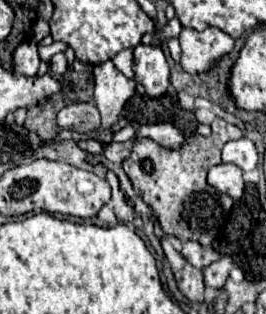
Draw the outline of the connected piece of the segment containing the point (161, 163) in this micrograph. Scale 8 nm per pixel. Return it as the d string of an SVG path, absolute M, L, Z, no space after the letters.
M217 118L213 134L207 138L193 134L177 150L163 148L151 138L143 138L135 144L131 156L123 162L123 170L131 178L133 186L141 192L143 200L151 206L165 234L177 236L183 242L195 240L201 246L211 246L221 230L221 222L225 222L225 216L233 206L233 200L209 186L205 178L211 166L221 164L221 148L229 140L237 140L241 136L243 132L235 124Z

